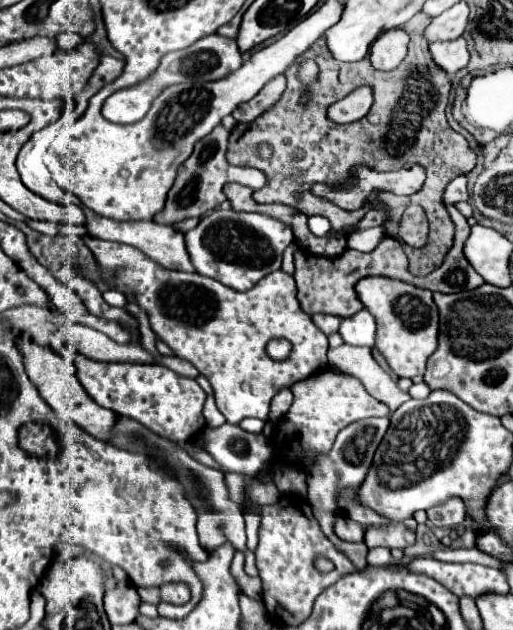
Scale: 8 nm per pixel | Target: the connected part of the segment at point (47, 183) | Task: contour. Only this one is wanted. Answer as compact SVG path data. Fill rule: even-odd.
M32 138L32 140L19 151L18 160L16 160L16 168L18 168L20 178L22 178L22 182L26 184L26 188L32 190L32 192L38 194L38 196L50 200L50 202L56 202L56 204L66 204L66 202L70 202L70 204L76 204L76 206L84 208L82 202L80 202L74 194L62 190L62 188L50 178L48 172L44 174L44 170L40 168L40 158L38 158L38 154L36 154L40 148L34 146L34 144L36 144L36 140Z

